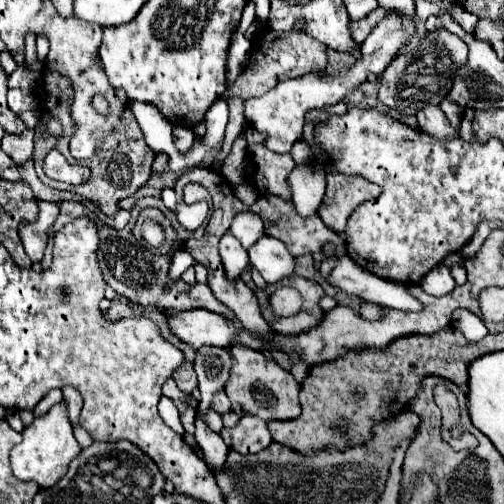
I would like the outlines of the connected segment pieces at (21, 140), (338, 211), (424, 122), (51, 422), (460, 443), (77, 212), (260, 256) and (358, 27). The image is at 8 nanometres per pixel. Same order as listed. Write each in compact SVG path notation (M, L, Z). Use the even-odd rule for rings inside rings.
M26 128L25 134L19 136L5 134L1 141L1 148L15 163L22 165L33 159L34 130Z
M327 164L327 194L319 208L321 220L335 232L343 232L351 212L365 200L377 198L381 188L361 176L345 176Z
M427 106L425 110L417 112L417 120L423 132L427 132L433 138L459 138L459 130L453 128L449 124L449 120L445 118L445 114L441 112L441 108L435 106Z
M65 402L55 404L45 416L35 418L29 426L25 426L21 434L23 434L23 442L11 450L11 470L15 478L33 480L41 488L53 488L67 474L69 462L81 452L81 446L77 444L73 436L73 428L67 420Z
M445 432L443 440L449 442L455 450L467 450L467 448L475 448L475 446L477 446L477 438L471 436L471 434L463 434L459 440L453 440L453 438L449 438L449 434Z
M73 200L61 202L61 214L59 214L59 218L55 220L55 224L53 224L53 232L57 232L57 228L61 228L61 226L73 222L75 218L79 218L79 216L83 216L83 214L91 216L91 212L87 210L87 206L83 206L81 202L73 202Z
M261 236L251 248L247 248L251 266L269 282L275 284L295 272L295 262L285 244L273 236Z
M375 8L369 16L361 18L361 20L355 20L355 22L349 22L349 30L351 30L351 38L355 40L355 44L363 44L363 40L367 38L367 34L377 26L377 22L381 22L385 16L385 10L383 8Z

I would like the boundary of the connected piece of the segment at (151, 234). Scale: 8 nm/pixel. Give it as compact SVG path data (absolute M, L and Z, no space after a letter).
M151 220L143 224L143 236L151 246L161 246L163 244L163 228Z

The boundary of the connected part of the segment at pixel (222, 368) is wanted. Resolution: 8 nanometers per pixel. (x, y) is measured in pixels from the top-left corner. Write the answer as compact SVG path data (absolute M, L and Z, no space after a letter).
M207 346L197 350L195 372L199 378L199 390L201 390L201 402L199 402L201 416L211 408L213 394L225 388L225 382L229 378L229 362L231 362L231 356L225 348Z

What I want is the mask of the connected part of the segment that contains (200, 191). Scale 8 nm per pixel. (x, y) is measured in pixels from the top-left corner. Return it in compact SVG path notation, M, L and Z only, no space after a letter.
M187 184L185 190L183 190L183 202L193 204L197 200L207 200L209 209L213 209L211 196L209 196L209 192L203 186L199 186L199 184Z

